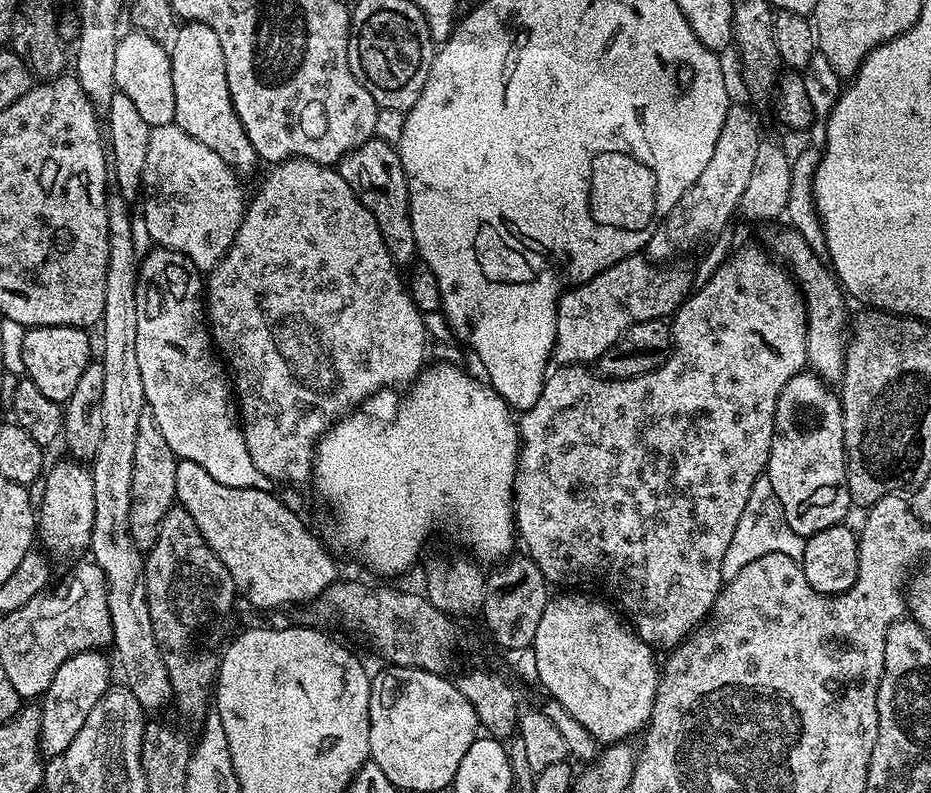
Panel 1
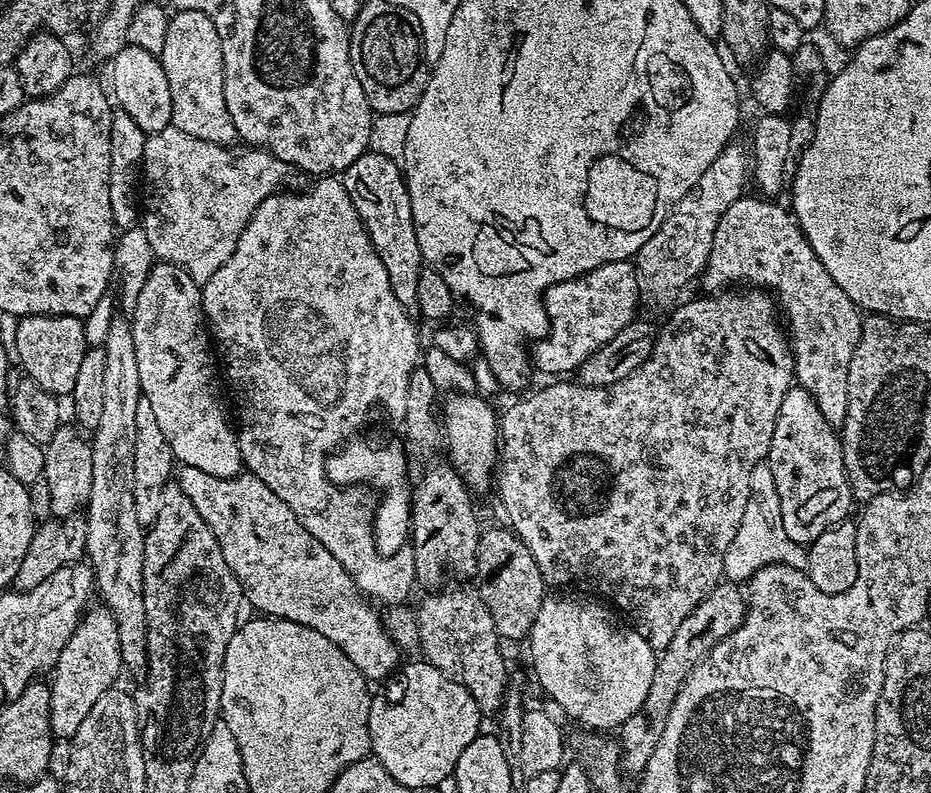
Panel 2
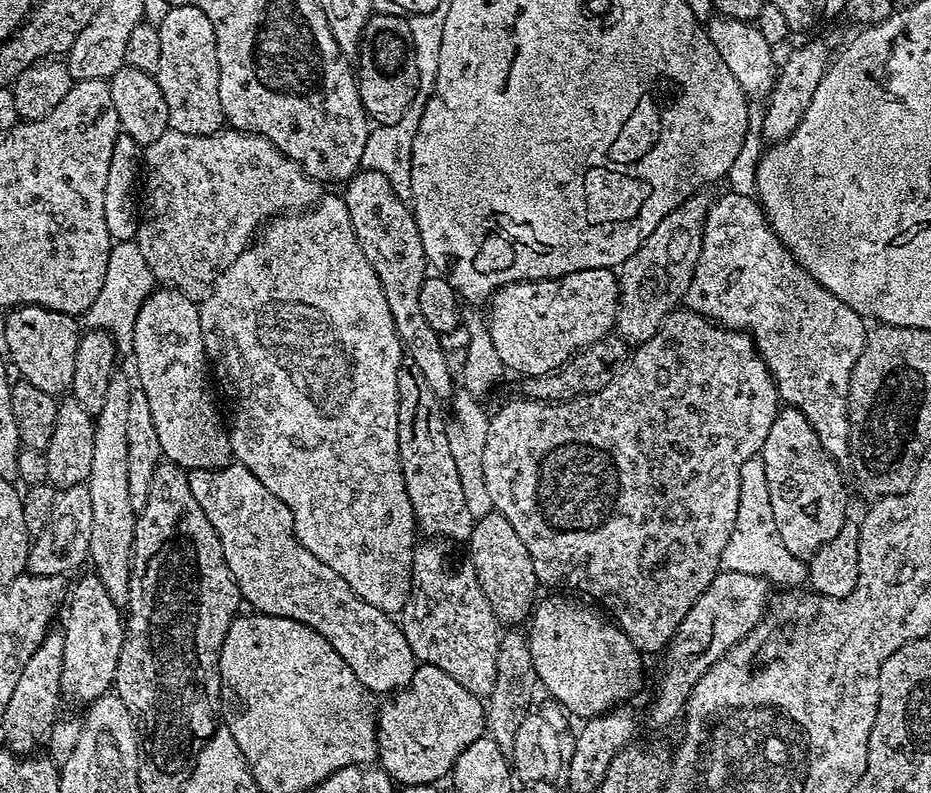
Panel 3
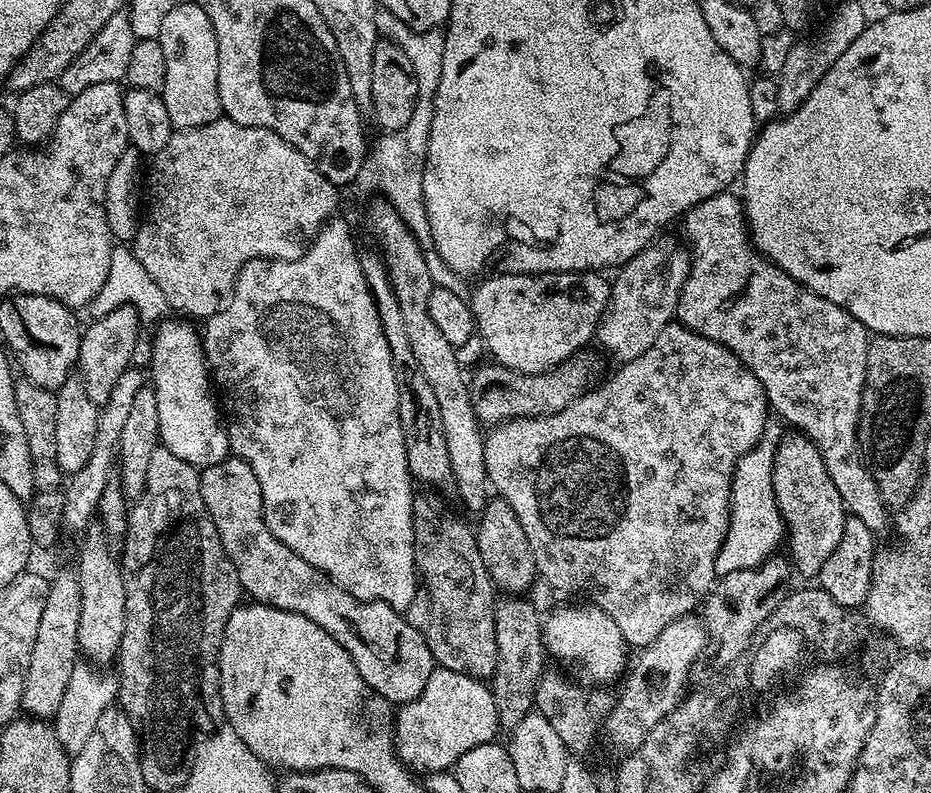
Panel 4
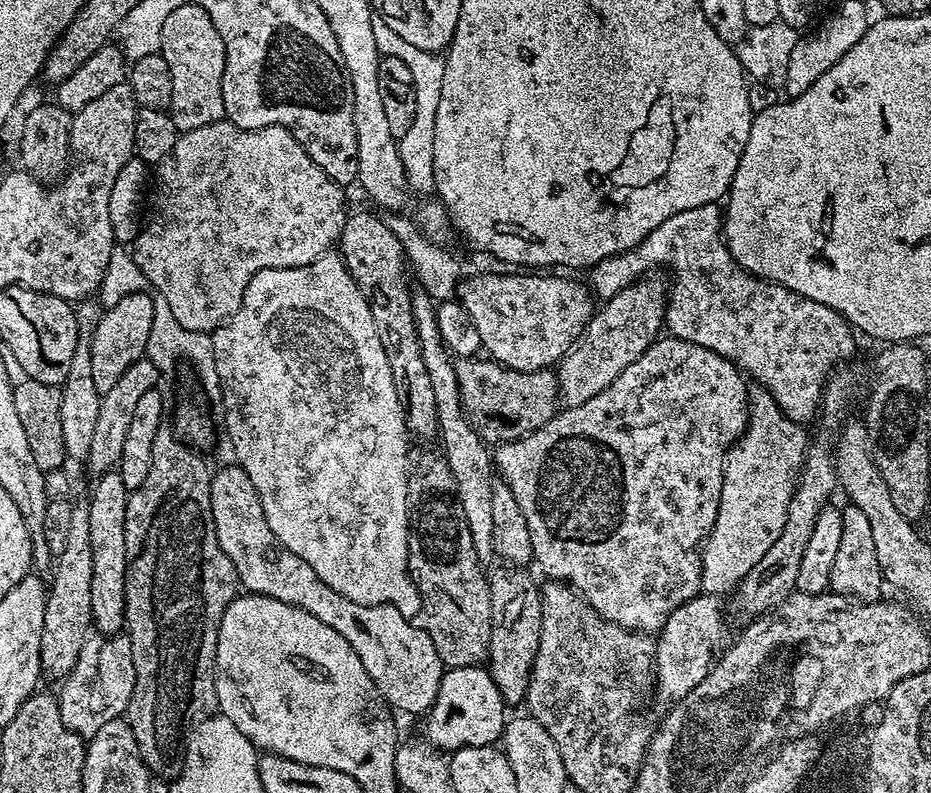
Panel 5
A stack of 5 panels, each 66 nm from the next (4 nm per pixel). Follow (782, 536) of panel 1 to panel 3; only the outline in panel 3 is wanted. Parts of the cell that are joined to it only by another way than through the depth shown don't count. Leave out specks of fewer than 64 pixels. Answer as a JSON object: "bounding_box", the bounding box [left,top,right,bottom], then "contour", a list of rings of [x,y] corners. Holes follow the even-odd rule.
{"bounding_box":[720,459,808,586],"contour":[[[763,459],[746,462],[742,468],[740,506],[734,526],[734,534],[720,559],[723,571],[738,574],[754,574],[769,581],[777,580],[780,586],[800,586],[808,578],[808,565],[799,560],[782,544],[782,534],[778,534],[778,522],[774,522],[774,506],[770,506],[770,486],[766,486],[766,470]]]}

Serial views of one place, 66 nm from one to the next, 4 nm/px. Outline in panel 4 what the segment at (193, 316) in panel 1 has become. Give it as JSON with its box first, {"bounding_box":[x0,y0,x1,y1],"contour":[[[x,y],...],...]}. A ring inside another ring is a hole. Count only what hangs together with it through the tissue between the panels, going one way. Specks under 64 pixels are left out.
{"bounding_box":[150,318,231,467],"contour":[[[164,318],[159,321],[155,325],[156,333],[152,336],[152,376],[150,372],[150,382],[152,387],[155,390],[155,397],[157,399],[157,407],[158,407],[158,422],[159,422],[159,436],[161,440],[161,445],[173,451],[178,458],[185,459],[186,462],[190,462],[191,465],[196,467],[208,467],[210,465],[217,465],[218,462],[222,462],[229,456],[231,448],[229,446],[228,433],[225,428],[222,412],[220,409],[219,401],[216,397],[216,392],[214,389],[214,384],[211,379],[210,369],[208,366],[207,360],[204,359],[204,346],[202,343],[201,333],[198,331],[197,325],[196,328],[195,323],[189,322],[184,318],[175,318],[176,320],[168,320],[169,318]]]}

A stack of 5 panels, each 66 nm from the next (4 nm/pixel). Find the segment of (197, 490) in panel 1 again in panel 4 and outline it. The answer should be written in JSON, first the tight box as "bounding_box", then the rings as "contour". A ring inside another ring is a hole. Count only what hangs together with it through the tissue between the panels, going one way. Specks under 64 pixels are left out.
{"bounding_box":[200,454,434,706],"contour":[[[229,454],[217,465],[200,468],[200,485],[202,486],[202,502],[206,502],[206,510],[214,522],[214,526],[220,535],[222,546],[234,566],[234,570],[240,579],[241,589],[248,592],[253,601],[265,604],[278,610],[290,610],[294,614],[302,614],[302,618],[310,618],[310,622],[322,626],[342,650],[354,658],[354,666],[358,666],[358,674],[366,681],[382,698],[386,698],[393,706],[408,704],[426,686],[426,678],[430,678],[434,661],[430,648],[423,640],[422,634],[408,624],[405,617],[393,610],[388,604],[380,600],[359,600],[354,598],[342,586],[334,583],[325,572],[319,572],[310,562],[298,558],[290,546],[286,546],[270,530],[270,526],[264,520],[264,499],[262,498],[262,486],[258,486],[258,478],[254,478],[254,470],[244,460],[239,460]]]}

